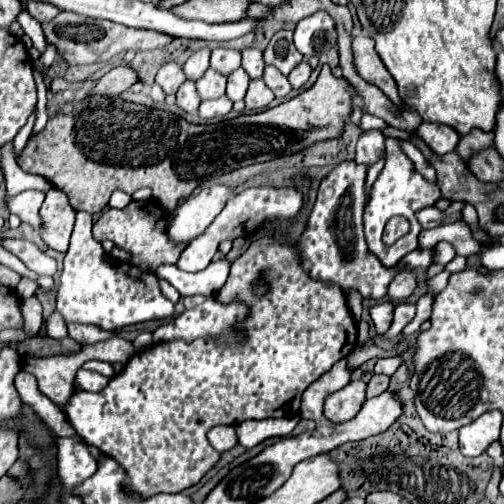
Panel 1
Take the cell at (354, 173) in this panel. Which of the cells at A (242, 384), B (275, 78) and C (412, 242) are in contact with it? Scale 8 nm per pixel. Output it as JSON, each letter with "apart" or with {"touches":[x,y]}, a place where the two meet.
{"A":{"touches":[314,278]},"B":"apart","C":{"touches":[366,242]}}

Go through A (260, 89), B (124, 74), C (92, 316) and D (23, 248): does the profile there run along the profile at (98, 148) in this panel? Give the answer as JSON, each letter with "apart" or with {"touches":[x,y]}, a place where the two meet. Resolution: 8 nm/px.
{"A":{"touches":[258,110]},"B":{"touches":[104,94]},"C":{"touches":[84,211]},"D":"apart"}

